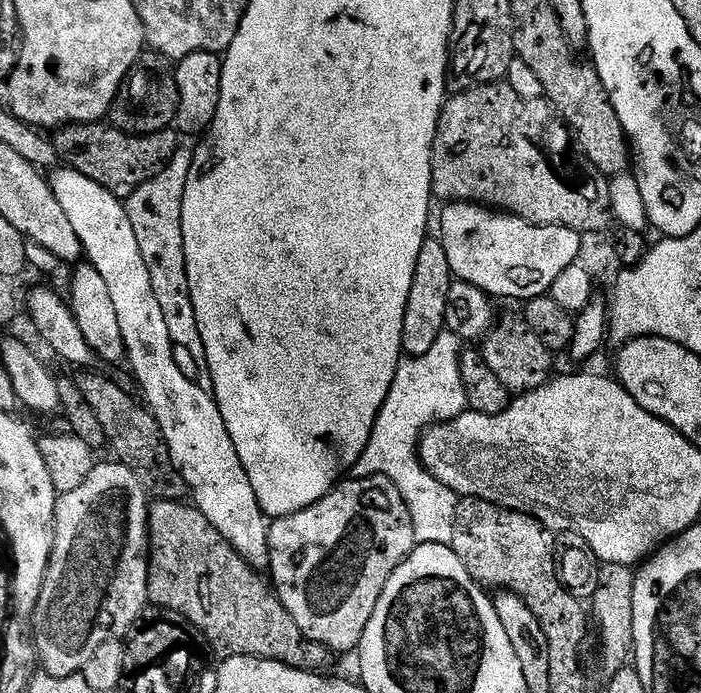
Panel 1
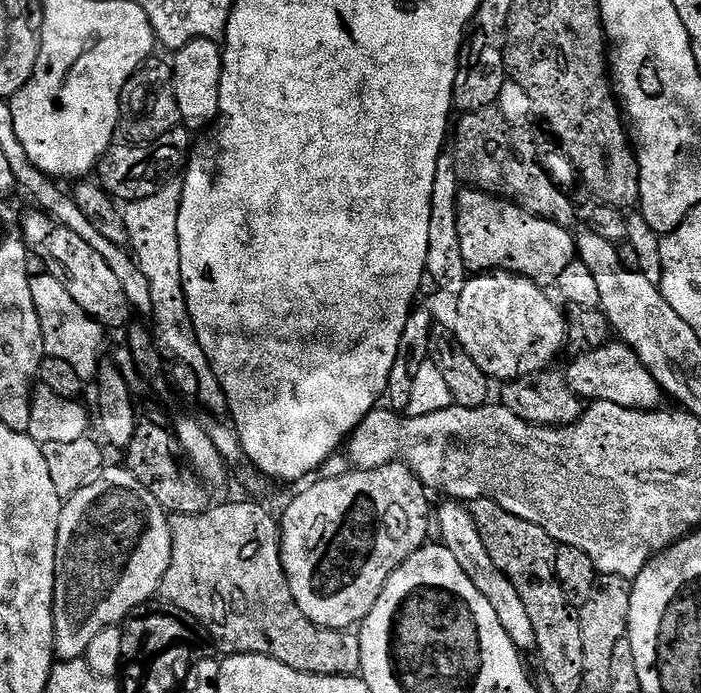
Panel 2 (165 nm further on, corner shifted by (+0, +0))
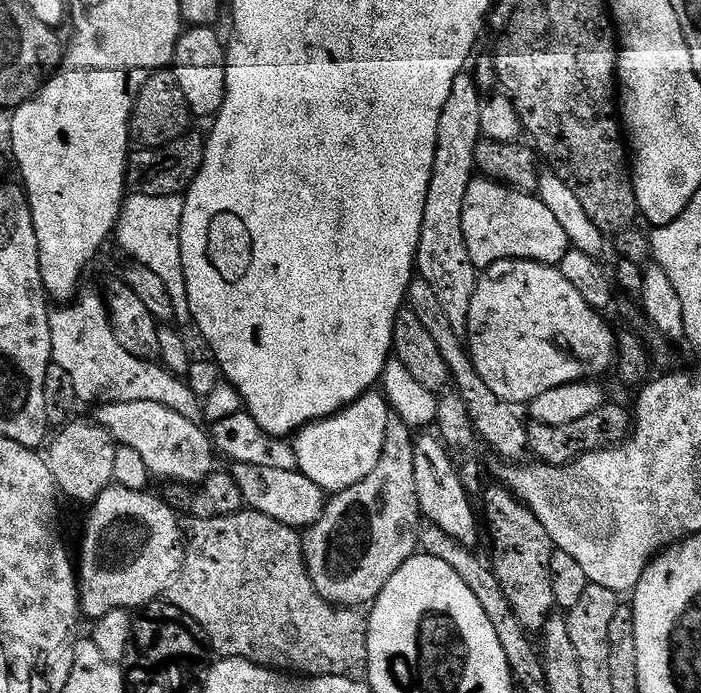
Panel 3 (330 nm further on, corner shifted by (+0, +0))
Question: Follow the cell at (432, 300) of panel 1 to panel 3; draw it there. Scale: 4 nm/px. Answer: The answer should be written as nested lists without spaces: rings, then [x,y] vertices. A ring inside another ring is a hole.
[[[403,419],[389,421],[386,430],[386,442],[382,446],[382,454],[378,458],[378,466],[370,470],[362,482],[335,493],[325,503],[324,512],[318,522],[303,533],[304,561],[308,567],[310,578],[314,582],[314,590],[327,604],[334,604],[359,609],[360,604],[371,605],[382,594],[386,582],[398,574],[398,570],[411,556],[417,555],[422,535],[422,513],[418,494],[414,486],[414,432],[404,425]]]

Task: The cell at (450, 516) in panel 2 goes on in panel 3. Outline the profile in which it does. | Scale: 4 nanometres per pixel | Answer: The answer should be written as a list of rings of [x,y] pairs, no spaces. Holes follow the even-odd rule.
[[[428,434],[415,441],[414,448],[414,486],[416,487],[416,493],[418,494],[418,502],[420,503],[420,511],[423,519],[428,520],[429,525],[435,526],[439,531],[447,534],[452,540],[456,540],[458,543],[465,546],[472,546],[472,543],[476,540],[476,520],[478,524],[478,516],[472,513],[472,506],[468,502],[470,500],[469,493],[467,493],[460,482],[460,475],[456,466],[452,462],[451,456],[448,454],[447,448],[439,439],[433,438],[431,440]]]

